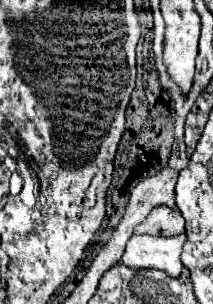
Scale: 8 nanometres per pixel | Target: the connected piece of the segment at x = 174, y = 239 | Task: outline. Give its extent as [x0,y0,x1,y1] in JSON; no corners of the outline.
[119,236,187,278]

